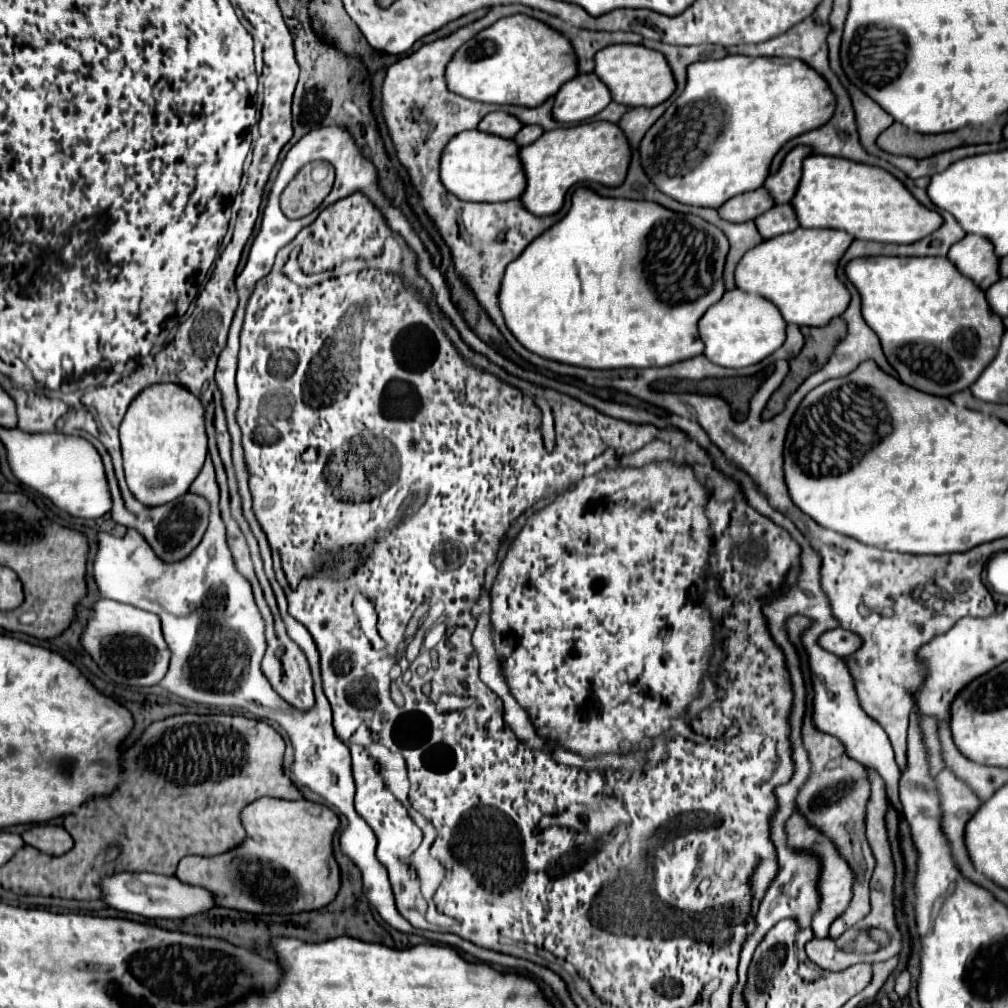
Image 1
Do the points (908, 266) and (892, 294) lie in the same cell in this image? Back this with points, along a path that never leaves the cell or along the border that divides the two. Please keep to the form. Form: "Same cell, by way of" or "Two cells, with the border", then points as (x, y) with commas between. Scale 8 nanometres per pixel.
Same cell, by way of (901, 280)

